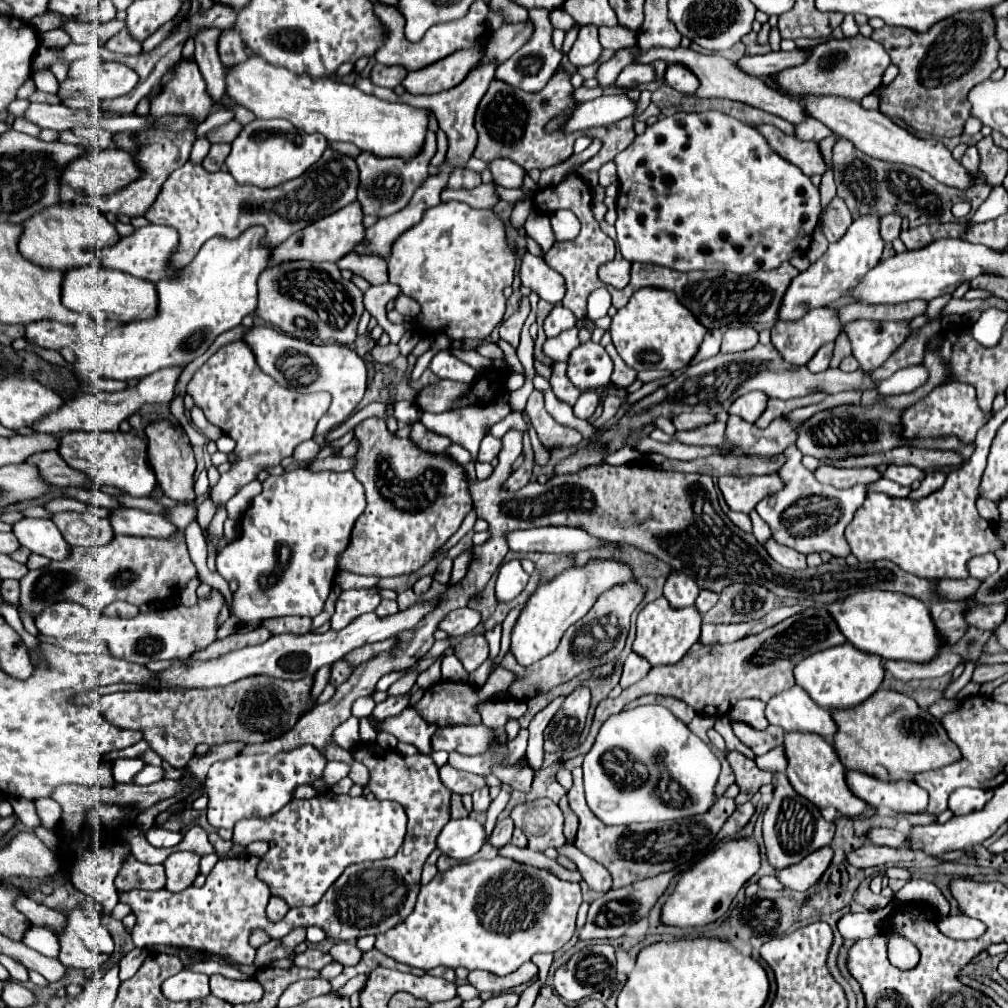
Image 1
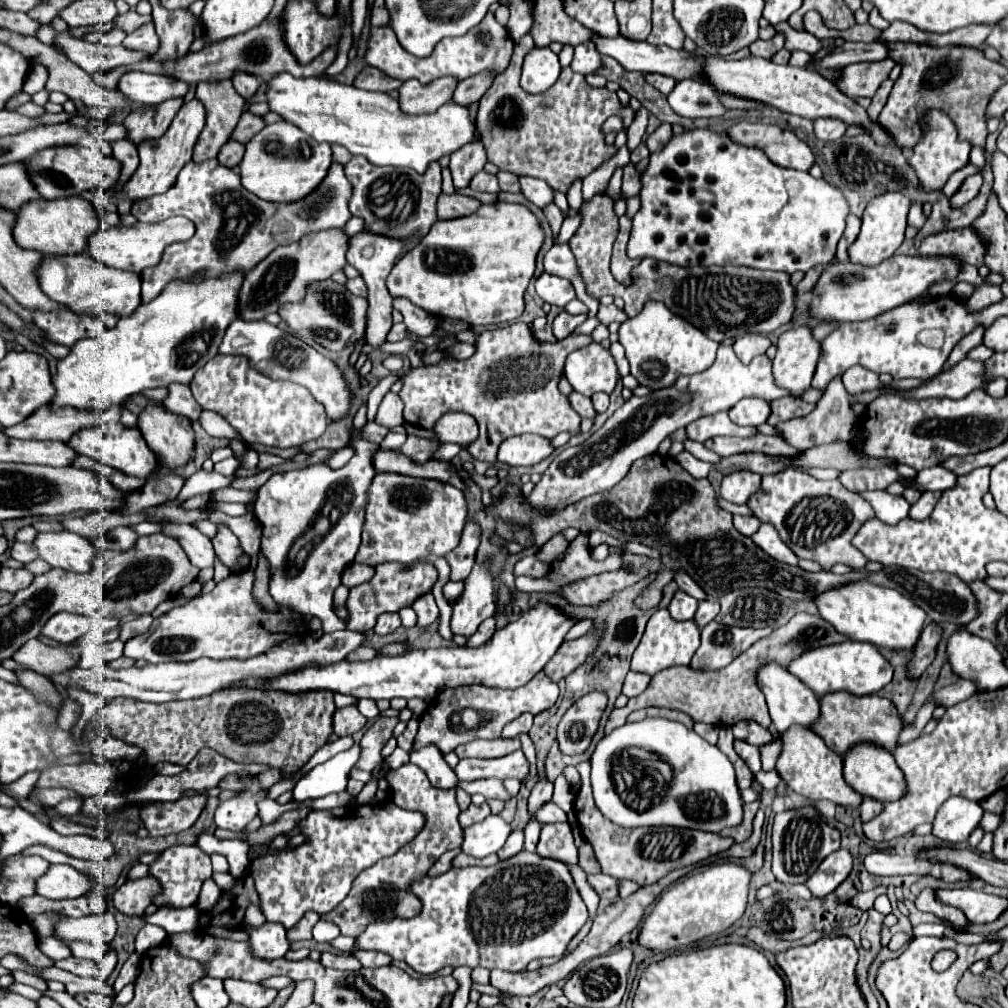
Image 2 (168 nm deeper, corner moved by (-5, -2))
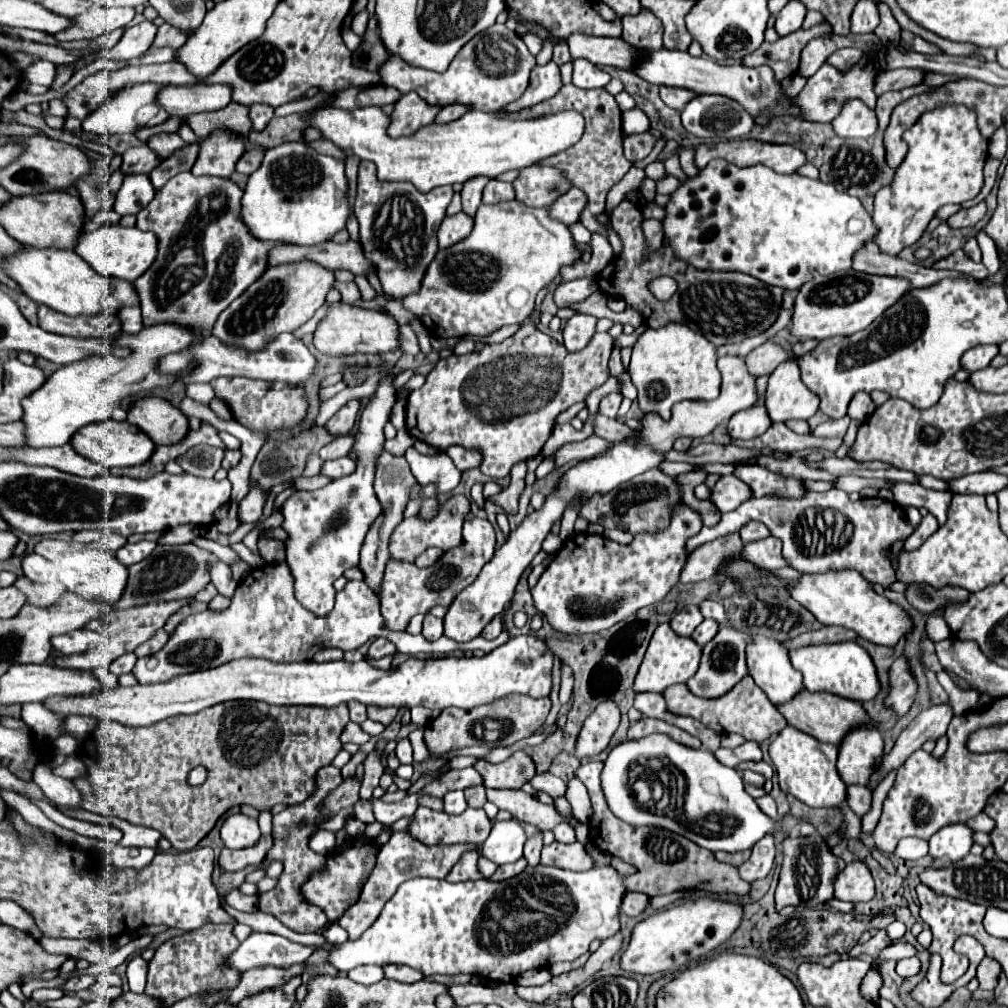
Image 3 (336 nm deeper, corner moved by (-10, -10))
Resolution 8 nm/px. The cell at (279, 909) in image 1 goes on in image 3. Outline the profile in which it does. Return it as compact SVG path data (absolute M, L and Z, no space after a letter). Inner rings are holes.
M253 931L235 953L229 955L229 965L241 971L257 969L259 965L295 965L303 963L315 949L293 943L281 935Z

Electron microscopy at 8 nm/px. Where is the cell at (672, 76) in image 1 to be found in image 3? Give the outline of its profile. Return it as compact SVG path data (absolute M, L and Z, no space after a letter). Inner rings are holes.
M723 95L693 97L683 107L681 121L691 135L711 139L739 139L753 127L753 119L745 113L745 109L737 101Z

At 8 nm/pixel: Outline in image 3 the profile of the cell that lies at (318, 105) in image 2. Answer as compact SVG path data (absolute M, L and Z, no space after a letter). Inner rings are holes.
M333 105L305 111L301 115L311 127L321 131L321 137L335 143L339 149L373 161L379 181L409 181L421 191L431 191L439 185L465 183L475 175L495 179L509 169L531 167L539 159L551 157L581 139L583 117L575 111L561 111L531 121L499 119L495 113L469 111L451 123L431 123L407 137L389 137L387 127L391 117L381 107L361 107L345 111Z

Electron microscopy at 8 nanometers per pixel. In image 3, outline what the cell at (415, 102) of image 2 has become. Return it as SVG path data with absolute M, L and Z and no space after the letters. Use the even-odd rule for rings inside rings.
M415 91L403 95L391 113L391 125L389 125L389 135L391 137L401 137L401 135L411 135L419 127L429 125L435 121L437 113L441 107L437 105L427 105Z

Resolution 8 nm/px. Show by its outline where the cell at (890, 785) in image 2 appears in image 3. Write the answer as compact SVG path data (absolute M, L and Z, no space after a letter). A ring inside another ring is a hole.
M861 727L851 731L841 747L839 747L839 759L837 759L837 771L841 775L841 779L847 785L863 785L867 787L871 781L871 773L875 773L875 769L879 769L879 761L883 759L883 735L877 729L869 729L869 727Z

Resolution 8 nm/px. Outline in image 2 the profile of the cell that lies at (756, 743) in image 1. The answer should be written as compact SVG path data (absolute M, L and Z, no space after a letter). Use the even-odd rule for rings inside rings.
M776 739L776 741L772 741L770 745L764 745L762 749L760 749L760 753L762 753L762 771L772 771L774 769L774 765L776 765L776 759L778 759L778 753L780 753L780 741Z

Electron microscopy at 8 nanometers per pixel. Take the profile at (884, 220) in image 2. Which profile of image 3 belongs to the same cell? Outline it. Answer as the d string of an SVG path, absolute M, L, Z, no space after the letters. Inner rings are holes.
M943 105L923 113L919 121L903 133L903 139L909 145L909 153L897 167L893 183L875 195L873 211L877 227L873 243L881 253L893 257L919 241L941 205L963 203L979 193L987 159L987 141L979 133L975 113L963 105Z

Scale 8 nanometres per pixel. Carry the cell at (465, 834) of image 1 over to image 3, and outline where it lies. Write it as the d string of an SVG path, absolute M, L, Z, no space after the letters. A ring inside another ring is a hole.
M517 819L495 821L489 837L481 845L481 855L497 865L513 863L523 855L525 833Z

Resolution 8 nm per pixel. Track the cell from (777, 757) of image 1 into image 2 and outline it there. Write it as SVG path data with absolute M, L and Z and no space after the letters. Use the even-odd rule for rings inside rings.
M760 771L760 773L756 775L756 781L758 781L764 789L776 789L782 779L778 779L778 773L776 773L776 771L770 771L770 773L762 773L762 771Z

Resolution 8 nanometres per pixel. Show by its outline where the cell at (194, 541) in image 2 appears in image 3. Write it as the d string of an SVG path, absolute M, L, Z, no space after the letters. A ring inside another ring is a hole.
M223 561L211 563L211 581L217 587L217 591L225 597L231 597L235 587L237 587L237 581L233 581L233 577L231 577L229 565L223 563Z

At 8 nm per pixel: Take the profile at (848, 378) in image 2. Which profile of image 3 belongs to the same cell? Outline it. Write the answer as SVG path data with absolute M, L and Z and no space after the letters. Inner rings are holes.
M859 391L859 393L855 393L855 397L851 399L851 403L849 403L849 413L847 413L847 415L849 415L851 419L865 421L873 411L875 411L875 405L873 405L873 401L871 401L871 395Z

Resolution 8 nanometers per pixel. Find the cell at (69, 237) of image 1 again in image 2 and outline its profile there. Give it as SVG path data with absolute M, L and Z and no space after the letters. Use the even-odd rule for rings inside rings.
M82 197L60 199L36 199L22 205L16 211L16 223L12 227L14 241L24 249L38 249L44 255L76 255L86 253L86 237L98 231L102 225L94 205Z

